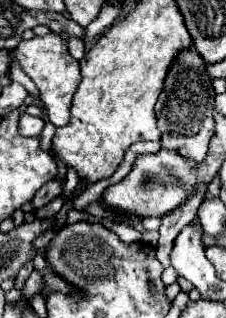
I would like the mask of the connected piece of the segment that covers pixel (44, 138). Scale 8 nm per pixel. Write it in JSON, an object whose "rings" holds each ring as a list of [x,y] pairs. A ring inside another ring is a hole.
{"rings":[[[47,122],[43,131],[41,132],[41,148],[45,151],[51,151],[52,139],[55,135],[56,127],[51,123]]]}

